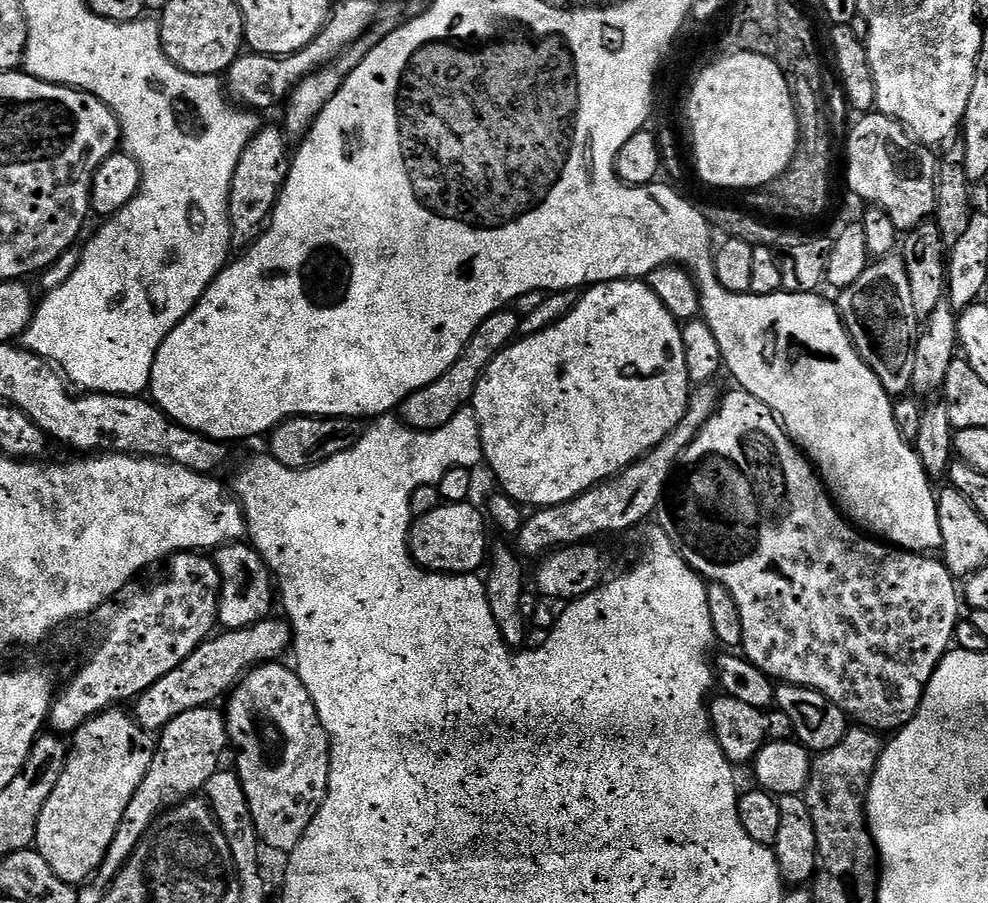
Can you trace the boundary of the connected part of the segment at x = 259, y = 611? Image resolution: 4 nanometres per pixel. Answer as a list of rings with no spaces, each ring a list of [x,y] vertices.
[[[251,543],[224,544],[221,548],[215,549],[214,559],[220,575],[219,627],[224,630],[249,628],[259,620],[269,619],[273,615],[274,577]]]

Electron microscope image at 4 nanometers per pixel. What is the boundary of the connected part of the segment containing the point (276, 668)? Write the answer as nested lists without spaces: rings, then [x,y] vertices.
[[[273,662],[271,664],[262,664],[258,668],[253,668],[252,671],[244,673],[240,677],[240,683],[232,689],[227,697],[226,703],[226,719],[228,721],[228,738],[231,747],[236,748],[236,764],[235,771],[240,774],[240,781],[246,790],[246,802],[250,802],[250,810],[254,814],[254,826],[256,832],[260,835],[261,841],[265,845],[268,844],[272,848],[277,848],[283,854],[291,853],[293,848],[298,846],[298,842],[302,838],[302,834],[310,826],[310,822],[316,817],[316,812],[323,804],[326,794],[328,793],[328,766],[330,763],[330,745],[328,735],[324,733],[322,722],[318,718],[318,710],[314,706],[314,702],[310,698],[310,694],[306,690],[306,686],[302,686],[299,676],[291,667],[283,668],[283,663]]]

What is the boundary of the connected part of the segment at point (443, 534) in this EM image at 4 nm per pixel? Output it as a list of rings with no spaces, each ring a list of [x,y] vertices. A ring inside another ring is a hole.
[[[441,503],[430,514],[415,517],[412,530],[408,534],[408,550],[416,564],[427,572],[475,572],[485,567],[490,555],[488,532],[484,529],[484,516],[472,505]]]

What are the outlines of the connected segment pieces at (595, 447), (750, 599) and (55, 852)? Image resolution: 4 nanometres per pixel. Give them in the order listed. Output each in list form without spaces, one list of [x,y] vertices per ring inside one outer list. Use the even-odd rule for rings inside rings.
[[[643,279],[611,280],[605,284],[591,285],[581,295],[572,313],[563,316],[557,324],[552,324],[533,336],[517,339],[501,352],[497,352],[486,371],[480,376],[470,407],[475,412],[480,427],[480,441],[484,451],[483,463],[492,467],[497,482],[504,487],[503,495],[507,499],[515,500],[517,505],[532,504],[533,509],[538,509],[549,508],[578,498],[578,494],[590,490],[595,484],[603,484],[611,476],[617,476],[623,468],[630,467],[635,460],[642,459],[651,448],[661,444],[682,422],[689,395],[690,381],[681,325],[670,314],[670,310],[662,306],[658,294],[654,294],[654,290],[650,290],[650,286]]]
[[[743,390],[735,391],[723,393],[716,413],[704,423],[692,445],[680,455],[664,499],[655,510],[655,523],[699,576],[703,576],[705,581],[726,586],[726,590],[734,594],[734,602],[738,602],[738,610],[742,614],[742,655],[745,660],[758,666],[758,670],[772,677],[773,681],[821,692],[857,725],[880,734],[895,733],[910,723],[912,715],[920,709],[920,699],[924,697],[934,670],[940,665],[940,659],[953,647],[956,626],[962,619],[962,596],[958,591],[957,577],[950,574],[943,559],[932,554],[906,552],[903,548],[865,534],[859,527],[849,523],[825,488],[812,461],[793,444],[784,431],[784,425],[774,413],[765,404],[758,402],[754,394]]]
[[[124,710],[89,716],[74,733],[62,778],[58,778],[58,786],[46,798],[42,818],[38,818],[35,851],[50,862],[50,870],[64,884],[80,886],[95,877],[106,858],[106,850],[110,850],[110,842],[114,842],[118,822],[122,822],[122,814],[126,814],[126,806],[134,798],[134,790],[142,786],[142,778],[150,770],[153,737],[129,713],[127,716],[120,711]]]

